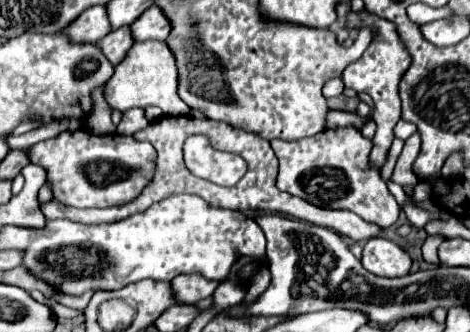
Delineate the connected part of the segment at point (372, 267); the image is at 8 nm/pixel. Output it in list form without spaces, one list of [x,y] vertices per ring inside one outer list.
[[[377,237],[363,247],[363,267],[379,277],[403,277],[411,271],[411,257],[395,241]]]

